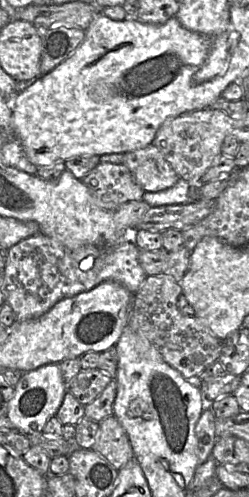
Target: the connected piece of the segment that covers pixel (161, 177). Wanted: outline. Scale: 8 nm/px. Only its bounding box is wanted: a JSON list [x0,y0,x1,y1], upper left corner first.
[124,144,180,192]

